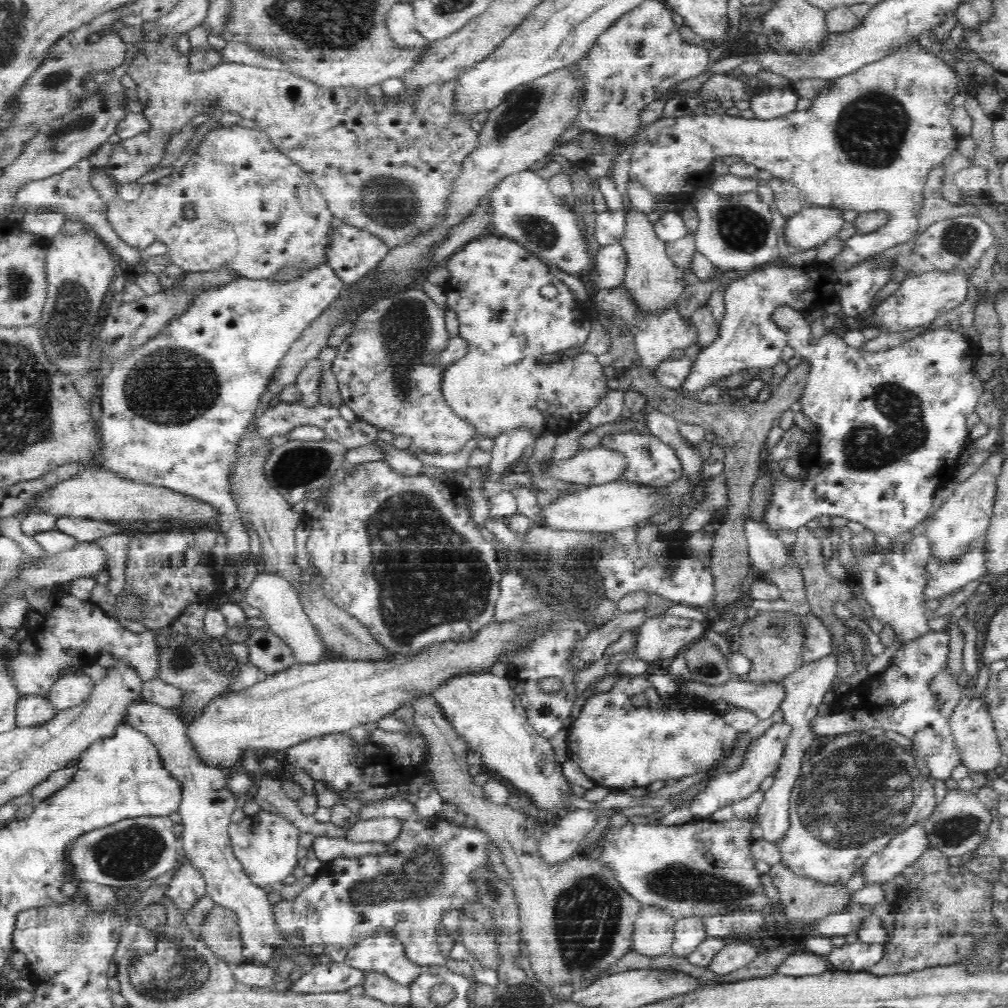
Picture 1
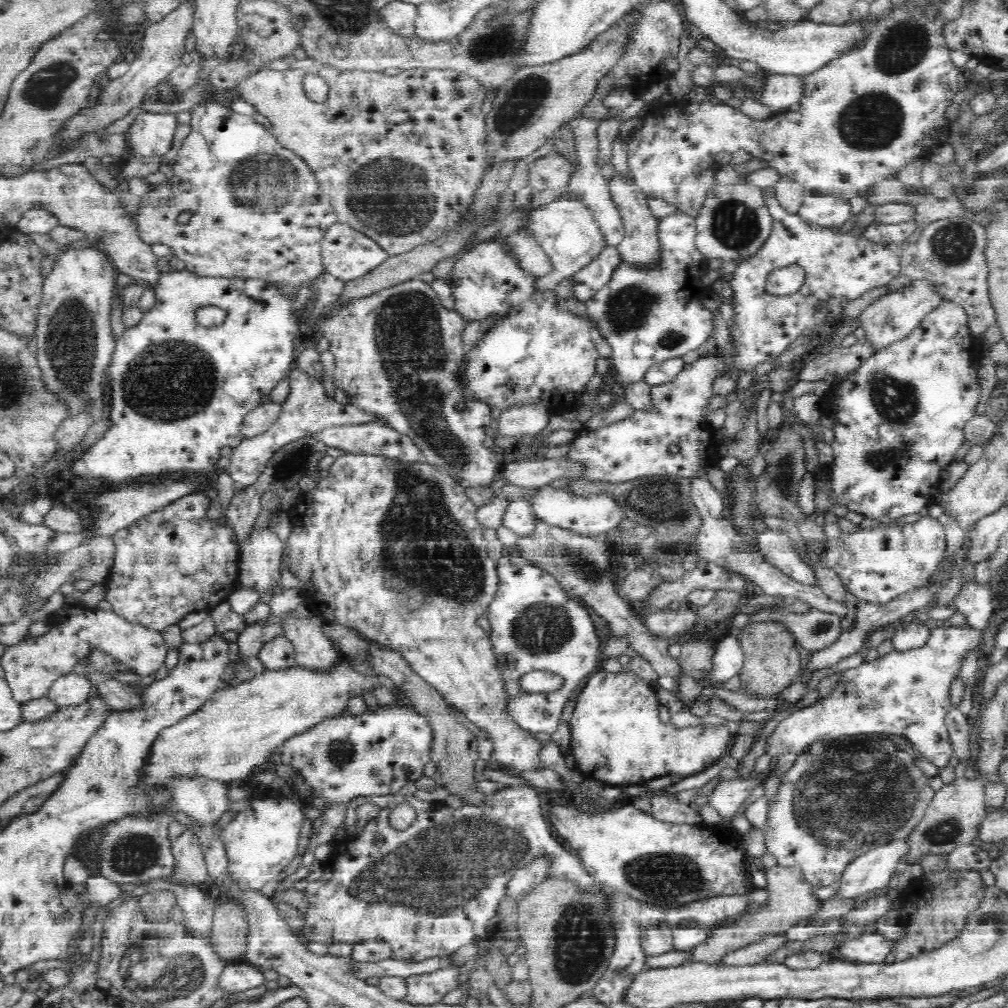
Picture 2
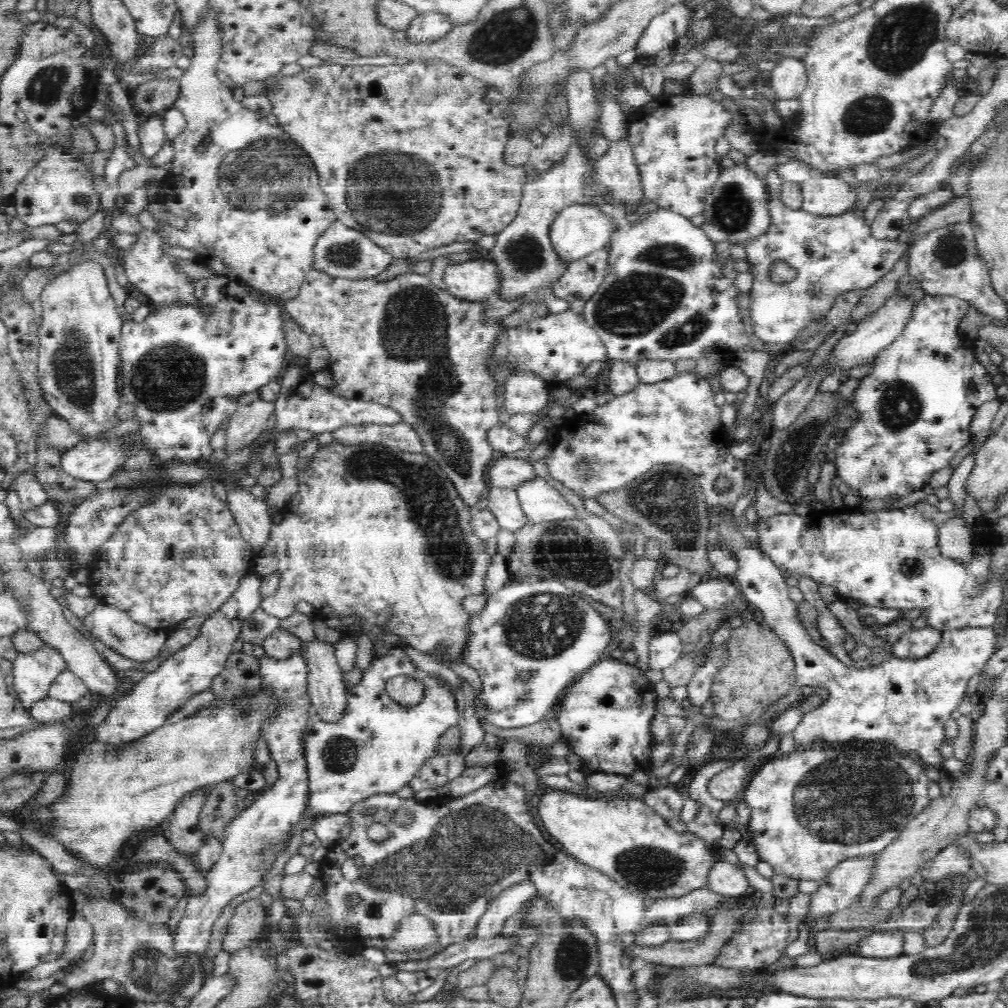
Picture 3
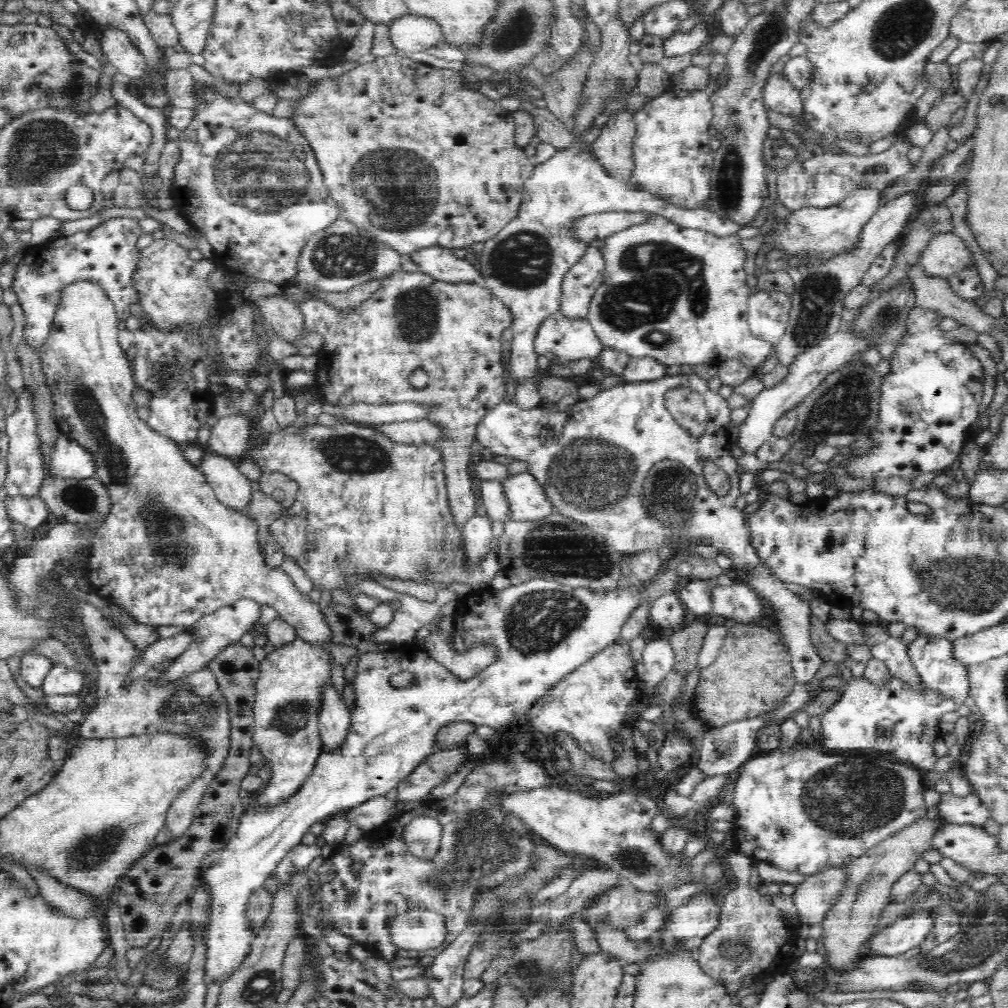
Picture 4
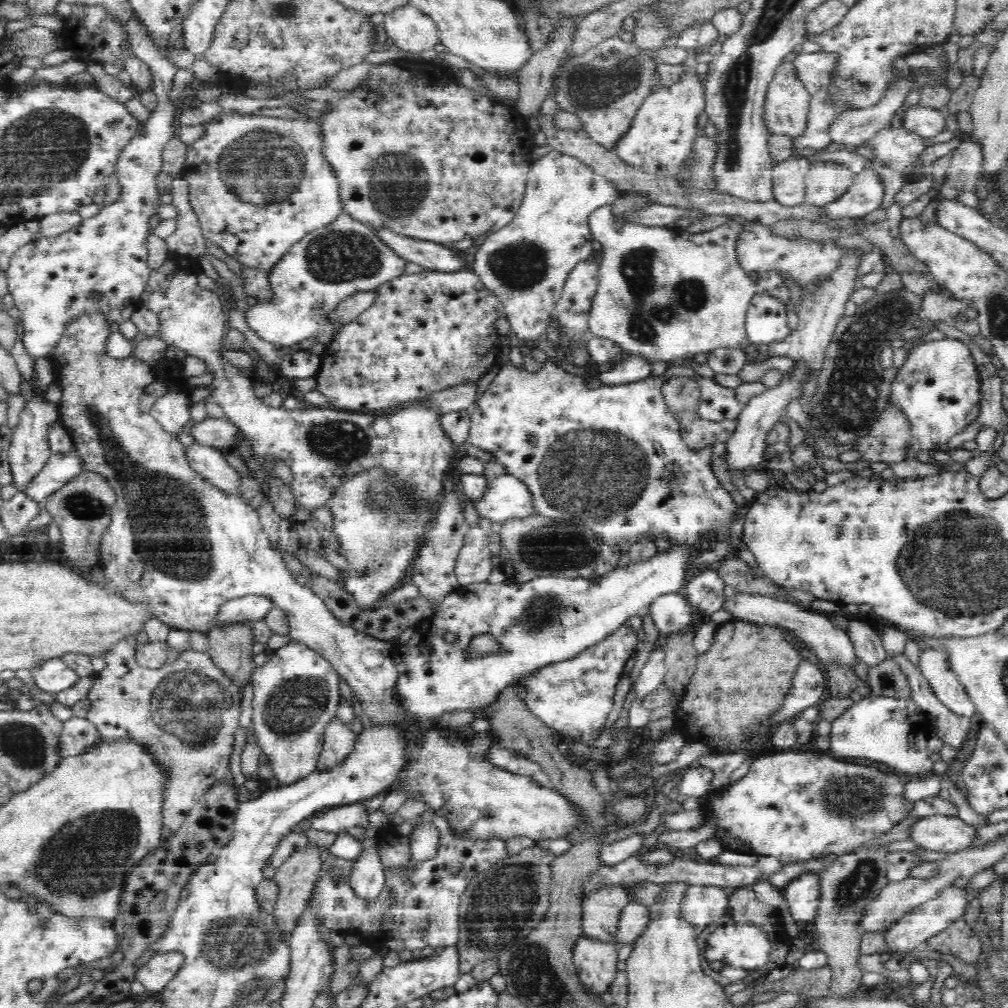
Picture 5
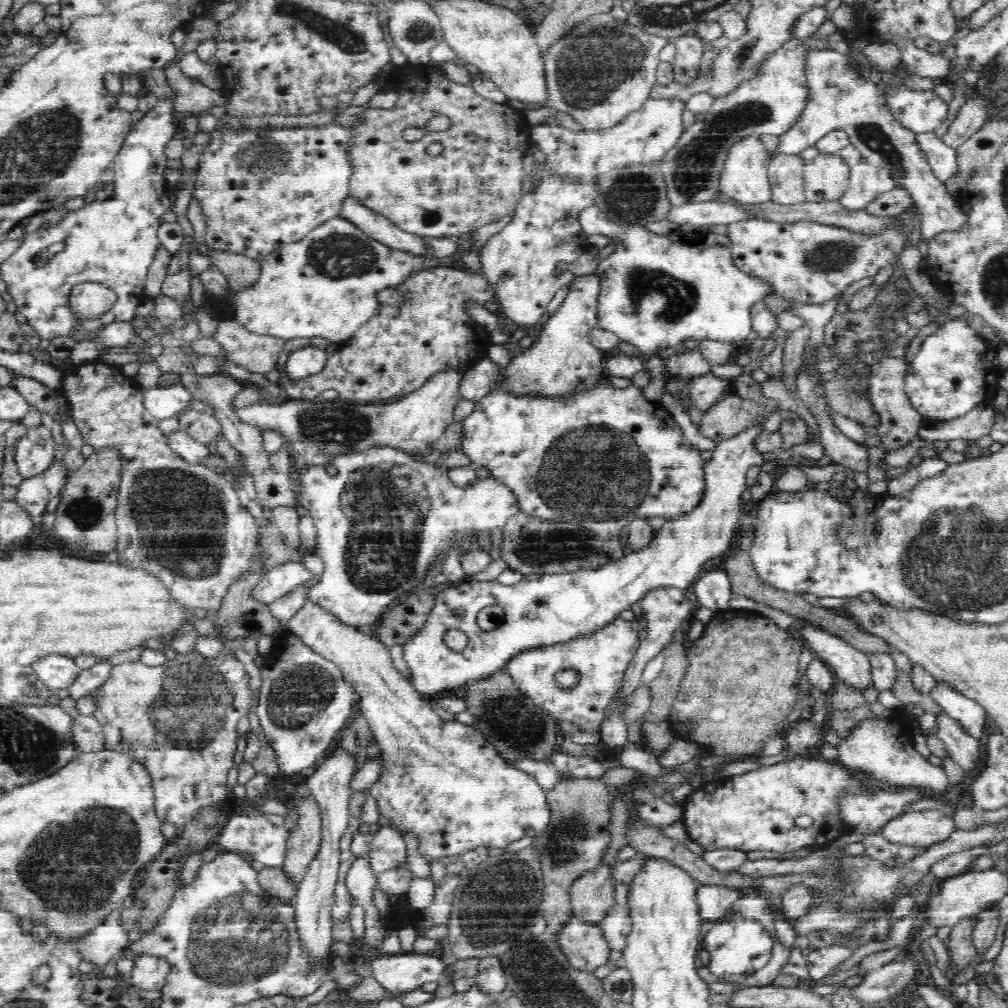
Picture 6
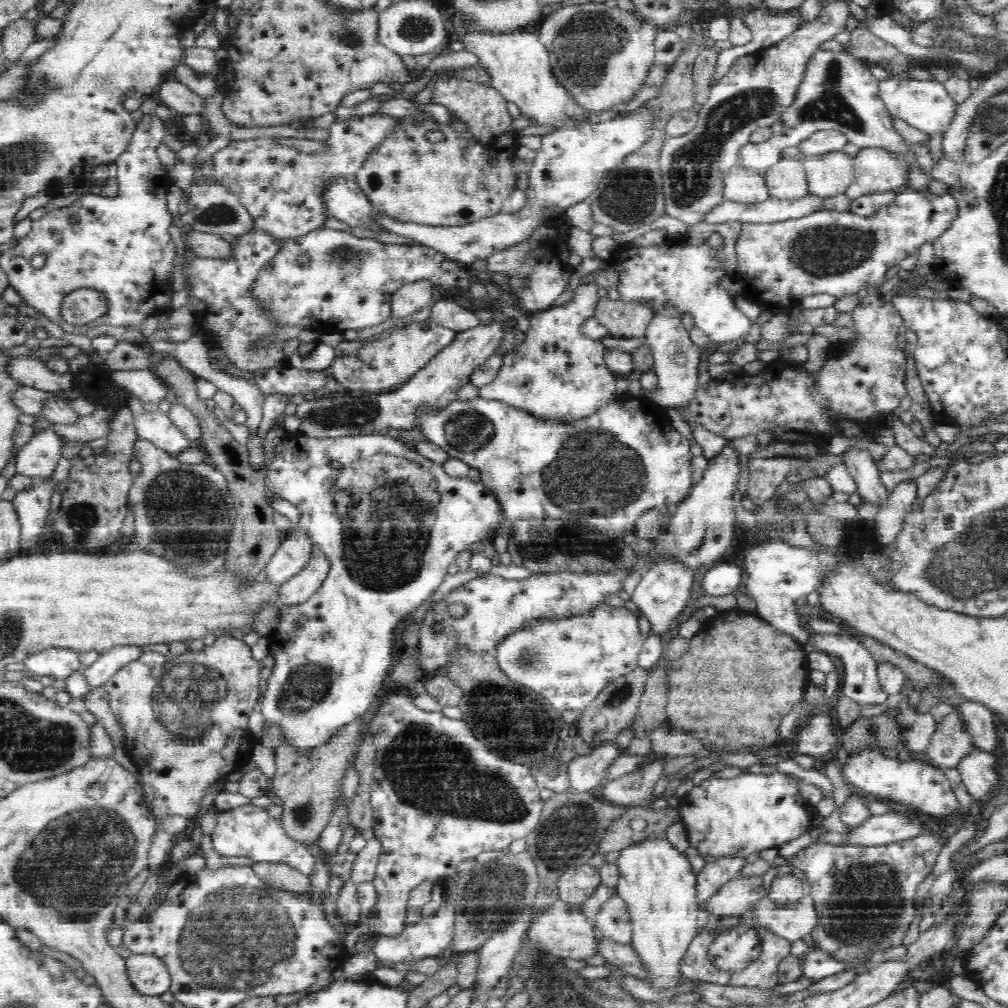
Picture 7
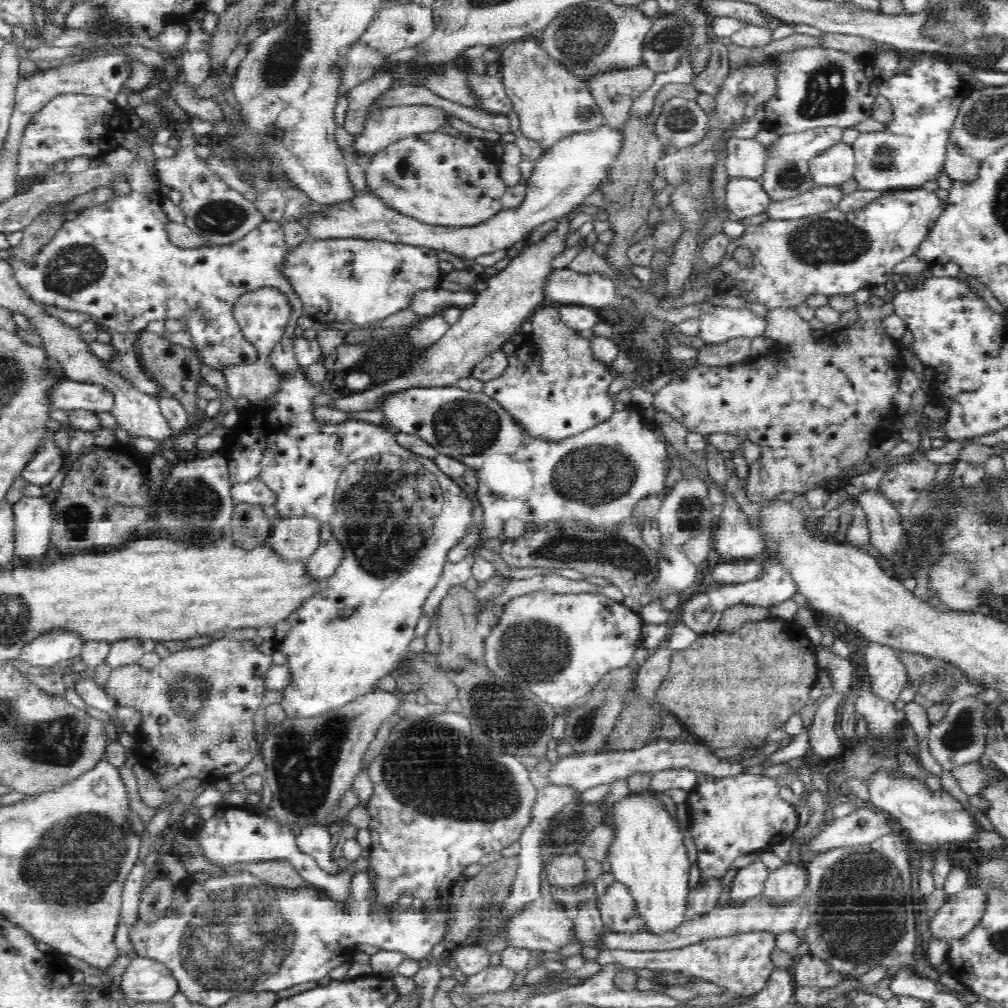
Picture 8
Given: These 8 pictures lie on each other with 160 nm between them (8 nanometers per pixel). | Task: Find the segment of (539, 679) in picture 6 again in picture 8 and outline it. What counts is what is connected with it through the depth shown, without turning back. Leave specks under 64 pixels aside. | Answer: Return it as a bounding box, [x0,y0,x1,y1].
[486,591,644,707]

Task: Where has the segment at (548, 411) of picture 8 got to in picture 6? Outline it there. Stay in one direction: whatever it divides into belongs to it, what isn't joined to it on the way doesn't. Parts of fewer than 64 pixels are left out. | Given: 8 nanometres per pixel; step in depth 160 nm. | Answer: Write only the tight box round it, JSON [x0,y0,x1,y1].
[509,274,604,394]

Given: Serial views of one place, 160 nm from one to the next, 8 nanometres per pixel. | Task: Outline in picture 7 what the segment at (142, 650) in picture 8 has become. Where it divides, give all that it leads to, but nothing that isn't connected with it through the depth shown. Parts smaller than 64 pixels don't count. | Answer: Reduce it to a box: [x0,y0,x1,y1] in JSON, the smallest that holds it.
[81,646,142,688]

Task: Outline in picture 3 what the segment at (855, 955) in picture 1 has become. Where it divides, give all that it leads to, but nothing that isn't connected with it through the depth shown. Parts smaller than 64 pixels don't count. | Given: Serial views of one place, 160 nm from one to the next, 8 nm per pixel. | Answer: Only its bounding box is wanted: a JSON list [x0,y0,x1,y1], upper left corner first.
[853,931,903,959]

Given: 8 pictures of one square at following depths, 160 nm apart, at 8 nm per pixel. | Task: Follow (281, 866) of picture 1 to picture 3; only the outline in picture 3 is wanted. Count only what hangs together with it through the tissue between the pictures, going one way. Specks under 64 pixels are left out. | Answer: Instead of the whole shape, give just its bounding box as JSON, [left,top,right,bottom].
[175,652,310,952]

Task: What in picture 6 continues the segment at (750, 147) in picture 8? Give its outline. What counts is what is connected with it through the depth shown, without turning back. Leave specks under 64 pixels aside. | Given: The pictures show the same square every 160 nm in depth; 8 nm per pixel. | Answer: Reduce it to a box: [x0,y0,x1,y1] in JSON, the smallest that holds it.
[779,49,972,240]

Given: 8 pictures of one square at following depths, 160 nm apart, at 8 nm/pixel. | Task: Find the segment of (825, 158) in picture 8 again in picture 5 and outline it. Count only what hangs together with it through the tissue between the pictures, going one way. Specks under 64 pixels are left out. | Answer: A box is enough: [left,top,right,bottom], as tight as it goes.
[806,163,855,208]

